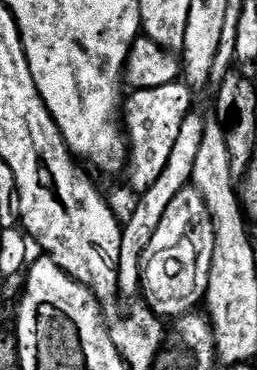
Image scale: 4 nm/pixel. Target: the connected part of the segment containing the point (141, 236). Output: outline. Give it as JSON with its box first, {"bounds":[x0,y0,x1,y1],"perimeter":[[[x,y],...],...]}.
{"bounds":[118,113,206,300],"perimeter":[[[189,113],[186,121],[182,121],[182,130],[178,133],[178,141],[174,141],[174,150],[170,152],[170,161],[166,161],[166,169],[162,169],[162,177],[150,185],[139,196],[136,208],[125,218],[122,223],[122,249],[118,249],[118,289],[121,296],[126,300],[141,294],[140,278],[144,268],[146,249],[150,249],[150,241],[154,238],[154,232],[158,225],[162,225],[162,216],[166,208],[178,193],[182,193],[184,187],[189,186],[194,173],[194,160],[198,157],[198,148],[202,145],[202,133],[206,122],[205,116]]]}

